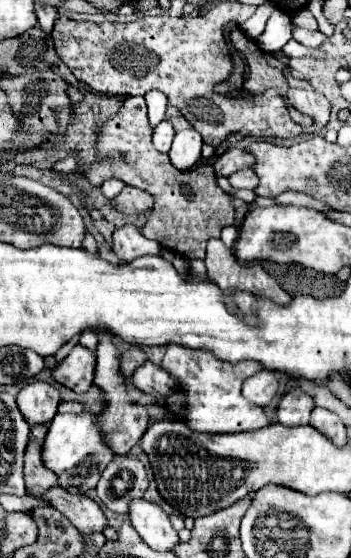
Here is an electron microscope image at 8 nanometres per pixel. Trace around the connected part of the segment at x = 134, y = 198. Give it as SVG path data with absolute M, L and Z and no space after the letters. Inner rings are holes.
M125 186L121 194L113 198L113 206L125 214L139 214L153 206L153 196L141 188Z

